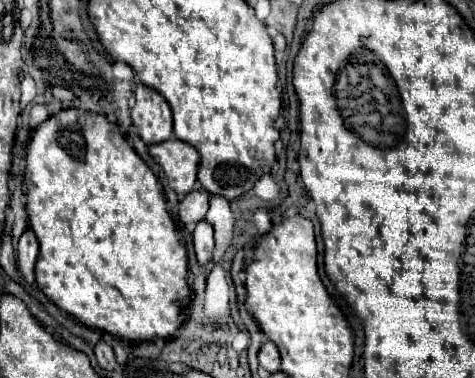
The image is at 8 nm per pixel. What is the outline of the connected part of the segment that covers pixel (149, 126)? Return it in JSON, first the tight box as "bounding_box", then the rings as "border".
{"bounding_box":[132,84,172,146],"border":[[[138,84],[134,98],[136,98],[136,104],[132,108],[132,122],[138,128],[138,136],[142,138],[142,142],[152,146],[152,144],[160,144],[160,142],[168,140],[172,136],[172,110],[170,110],[168,102],[156,90],[146,88],[142,84]]]}

